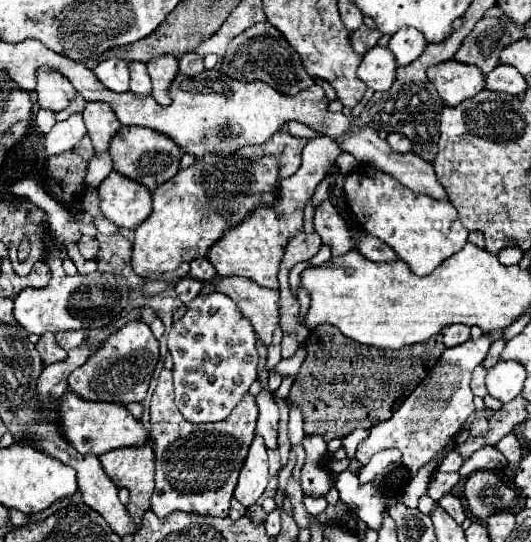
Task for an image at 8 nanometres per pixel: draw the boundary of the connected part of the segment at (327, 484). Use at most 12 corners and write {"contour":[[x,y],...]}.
{"contour":[[306,437],[300,485],[308,497],[334,487],[322,437]]}

